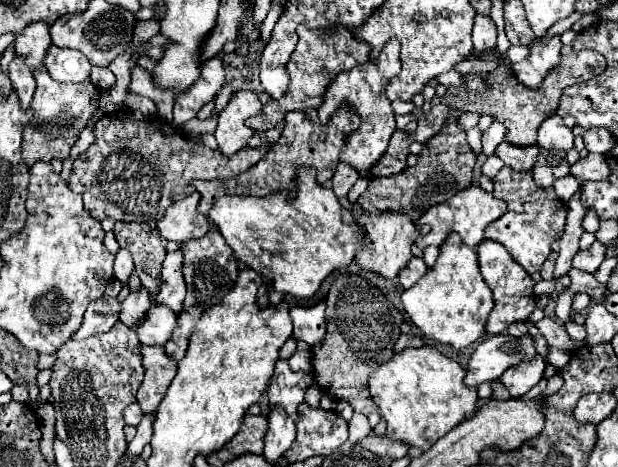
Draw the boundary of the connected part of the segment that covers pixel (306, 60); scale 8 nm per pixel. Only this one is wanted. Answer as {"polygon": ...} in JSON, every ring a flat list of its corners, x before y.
{"polygon":[[305,25,297,27,299,40,293,51,289,63,287,63,287,73,291,83,288,85,287,95,279,101,282,103,281,109,287,112,305,111,305,109,319,109,329,83,343,71,349,71,361,63,369,61,371,47,363,41,357,41,351,33,347,33,343,27,335,29,321,29,321,31,309,31]]}

